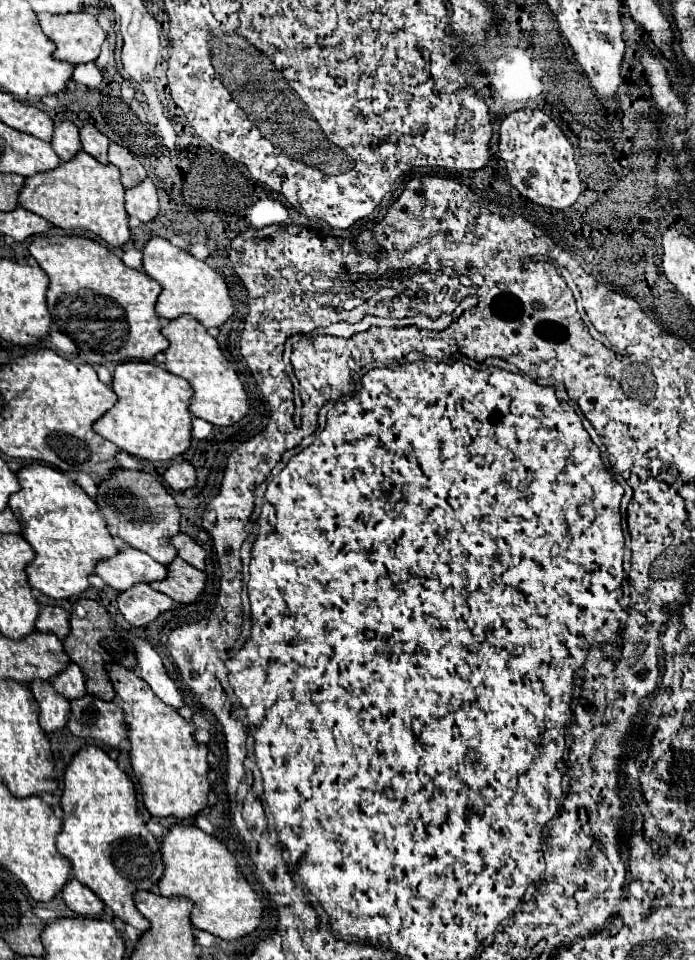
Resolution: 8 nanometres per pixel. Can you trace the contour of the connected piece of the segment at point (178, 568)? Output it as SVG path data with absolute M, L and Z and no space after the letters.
M178 557L168 567L168 579L160 583L150 583L150 587L180 603L198 603L204 597L206 575L204 571L198 571Z

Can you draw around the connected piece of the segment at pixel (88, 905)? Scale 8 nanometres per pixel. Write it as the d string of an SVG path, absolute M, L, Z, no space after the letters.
M70 879L62 889L66 905L80 917L98 917L104 911L102 899L76 879Z

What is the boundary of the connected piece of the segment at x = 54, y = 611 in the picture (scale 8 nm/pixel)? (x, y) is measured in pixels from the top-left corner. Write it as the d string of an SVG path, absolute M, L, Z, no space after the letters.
M48 605L46 609L40 609L36 629L38 631L52 631L60 641L64 641L66 635L70 633L70 615L62 607Z

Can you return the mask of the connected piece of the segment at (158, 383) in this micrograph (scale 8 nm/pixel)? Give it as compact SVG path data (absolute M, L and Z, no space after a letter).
M128 361L116 367L112 389L118 393L118 403L94 423L94 431L98 435L112 441L122 451L146 461L172 461L190 449L190 383L154 363Z

